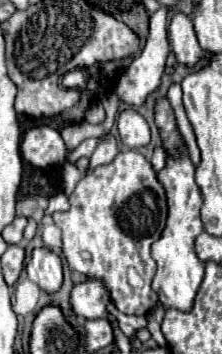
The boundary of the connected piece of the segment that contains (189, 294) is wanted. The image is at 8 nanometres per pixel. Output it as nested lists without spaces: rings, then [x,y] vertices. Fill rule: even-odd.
[[[163,96],[155,98],[155,124],[159,128],[161,146],[165,148],[165,154],[167,154],[167,166],[161,172],[157,172],[157,178],[163,184],[167,194],[167,224],[165,224],[165,230],[161,232],[161,238],[151,246],[151,256],[157,262],[153,290],[159,294],[159,300],[165,308],[191,310],[193,298],[199,290],[199,284],[203,280],[203,270],[205,270],[205,264],[197,258],[193,250],[195,236],[203,232],[203,222],[199,218],[203,200],[195,182],[195,166],[189,158],[185,140],[177,130],[175,112],[169,98],[163,98]]]

